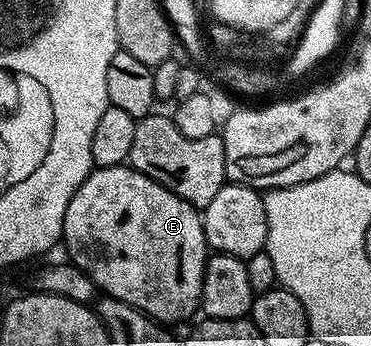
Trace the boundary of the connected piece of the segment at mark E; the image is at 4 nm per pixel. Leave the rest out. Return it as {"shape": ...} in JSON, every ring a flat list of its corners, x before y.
{"shape":[[130,164,104,169,95,167,88,172,67,204,61,226,61,245,67,248,70,263,87,273,106,296,124,301,156,322,179,321,200,308,203,272,209,256,200,210,161,187,161,183,138,173]]}

